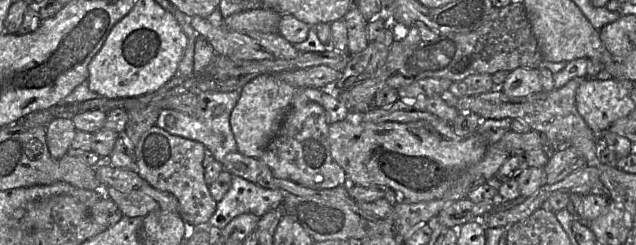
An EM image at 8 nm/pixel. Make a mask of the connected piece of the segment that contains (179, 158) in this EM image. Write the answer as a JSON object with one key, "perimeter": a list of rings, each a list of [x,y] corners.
{"perimeter":[[[158,126],[148,129],[136,146],[136,171],[152,187],[172,194],[180,206],[180,216],[185,223],[193,226],[208,223],[216,209],[217,202],[209,191],[209,185],[204,180],[205,168],[202,164],[206,147],[197,141],[172,135]]]}

